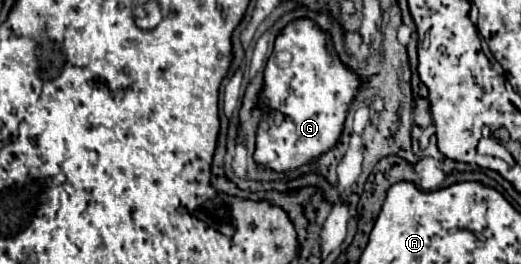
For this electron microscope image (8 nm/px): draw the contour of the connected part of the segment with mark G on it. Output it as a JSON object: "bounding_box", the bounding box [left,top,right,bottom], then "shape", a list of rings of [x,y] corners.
{"bounding_box":[252,18,362,172],"shape":[[[310,18],[292,20],[276,36],[274,50],[292,52],[292,64],[286,70],[282,70],[272,60],[266,62],[262,98],[266,102],[268,110],[272,112],[272,116],[270,116],[272,120],[270,120],[268,130],[258,126],[256,150],[254,150],[252,158],[260,168],[268,168],[274,172],[288,172],[288,170],[296,170],[298,166],[304,166],[304,164],[318,160],[324,152],[328,152],[336,146],[336,142],[340,140],[342,130],[344,130],[344,120],[346,120],[348,108],[352,106],[356,94],[360,92],[362,82],[360,82],[360,76],[352,68],[342,64],[342,60],[334,52],[334,46],[328,46],[328,32],[320,30]]]}

